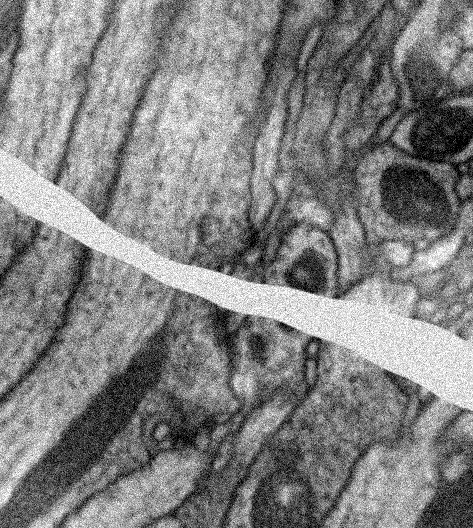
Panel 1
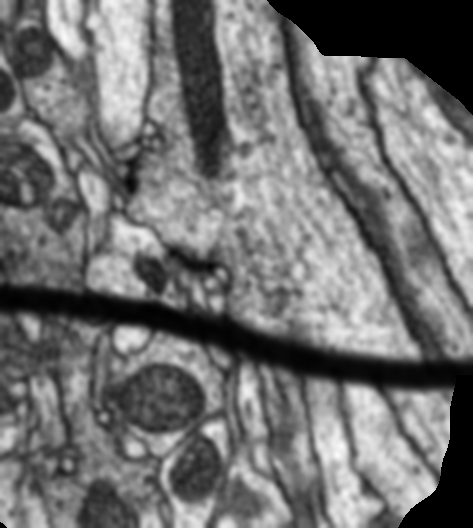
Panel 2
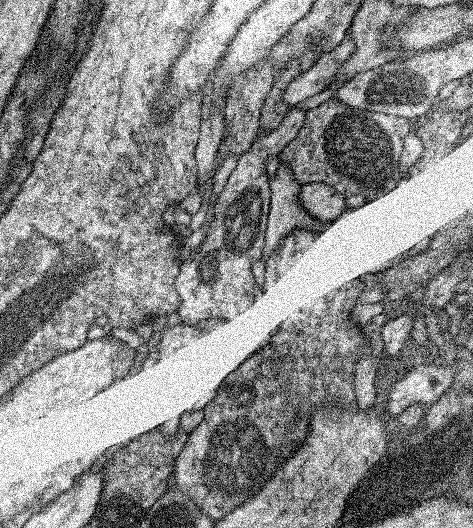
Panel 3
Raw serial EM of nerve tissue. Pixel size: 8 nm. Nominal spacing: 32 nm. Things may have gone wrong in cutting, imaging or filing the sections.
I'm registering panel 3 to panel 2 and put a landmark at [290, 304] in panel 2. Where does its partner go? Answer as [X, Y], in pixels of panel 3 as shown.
[146, 137]

